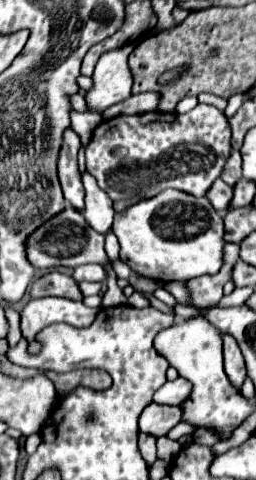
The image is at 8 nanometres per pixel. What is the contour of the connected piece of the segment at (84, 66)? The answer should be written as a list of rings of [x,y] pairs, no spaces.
[[[103,41],[97,43],[97,45],[93,45],[93,47],[87,51],[87,55],[85,55],[83,63],[81,63],[81,75],[91,77],[93,67],[95,67],[95,63],[97,63],[97,59],[99,59],[101,53],[105,53],[105,43],[103,43]]]

